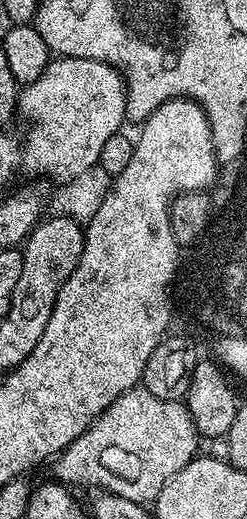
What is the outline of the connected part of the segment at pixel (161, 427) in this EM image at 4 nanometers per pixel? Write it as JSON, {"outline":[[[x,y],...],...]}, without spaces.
{"outline":[[[149,389],[126,391],[74,443],[55,458],[55,480],[65,486],[96,485],[97,490],[141,503],[155,502],[162,487],[197,456],[196,425],[183,400],[158,399]]]}

